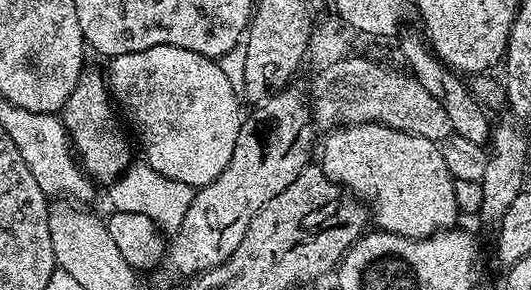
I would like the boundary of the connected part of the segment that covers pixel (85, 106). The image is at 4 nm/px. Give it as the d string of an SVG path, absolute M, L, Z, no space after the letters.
M89 67L82 72L79 83L75 83L75 91L71 91L64 109L59 114L82 170L97 183L118 181L135 157L132 147L129 146L129 137L125 134L116 112L118 113L118 110L111 100L106 74L96 73Z

